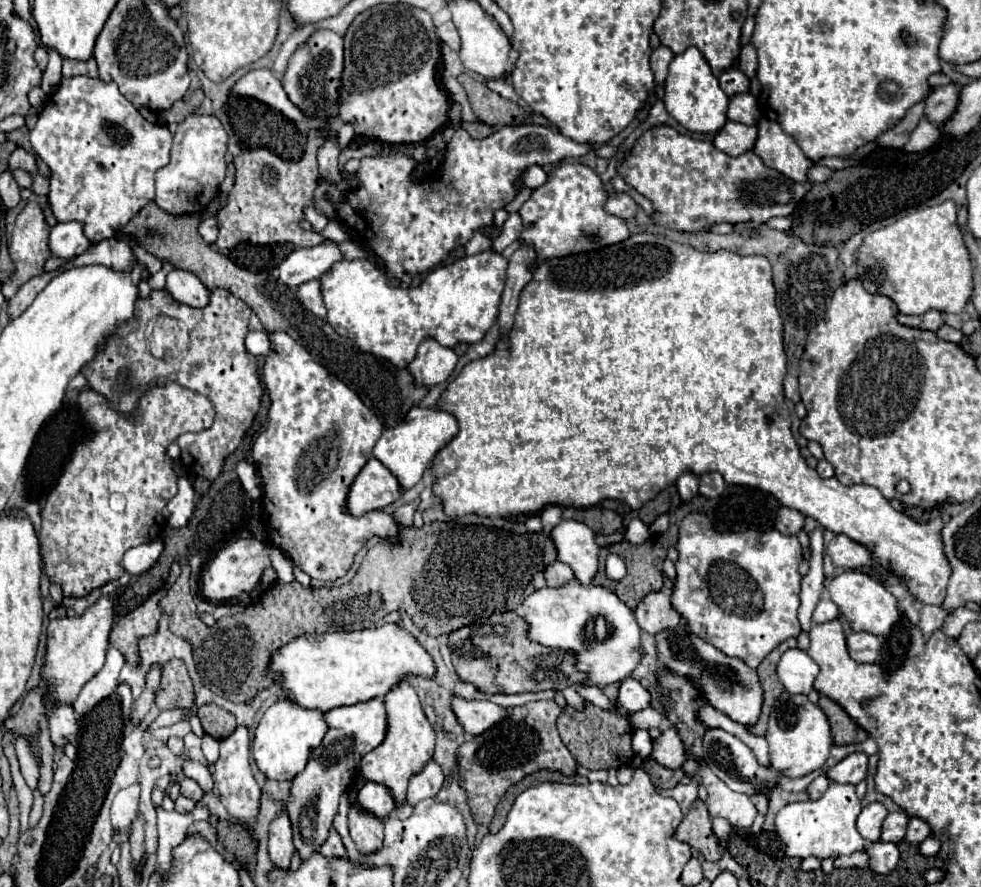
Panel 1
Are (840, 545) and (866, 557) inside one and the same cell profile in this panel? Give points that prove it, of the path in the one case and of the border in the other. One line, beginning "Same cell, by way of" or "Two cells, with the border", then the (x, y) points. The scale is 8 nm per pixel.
Same cell, by way of (852, 553)

